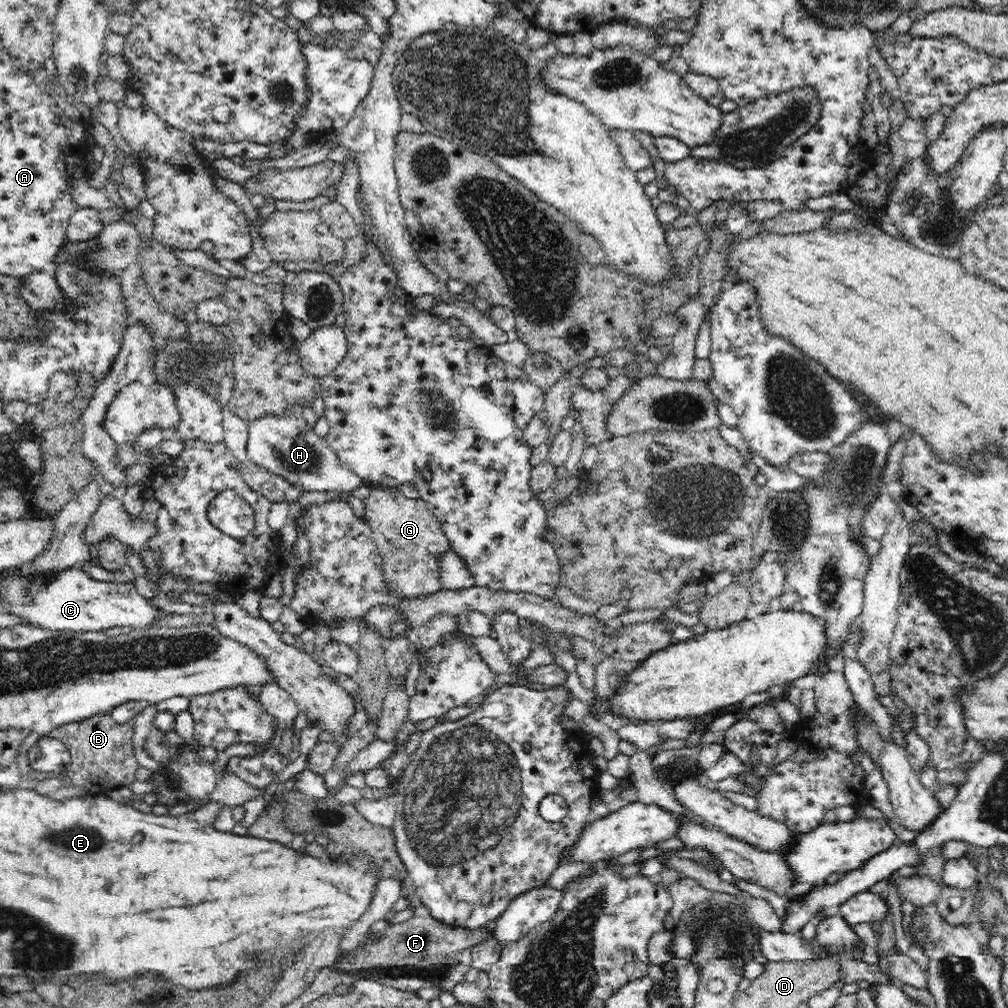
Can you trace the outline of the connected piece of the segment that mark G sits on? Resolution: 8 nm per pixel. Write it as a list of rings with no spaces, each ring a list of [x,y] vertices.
[[[372,486],[364,500],[367,524],[382,556],[382,568],[391,594],[402,601],[428,599],[443,590],[436,556],[450,550],[449,540],[442,532],[441,522],[428,510],[421,497],[406,498],[396,488]]]

